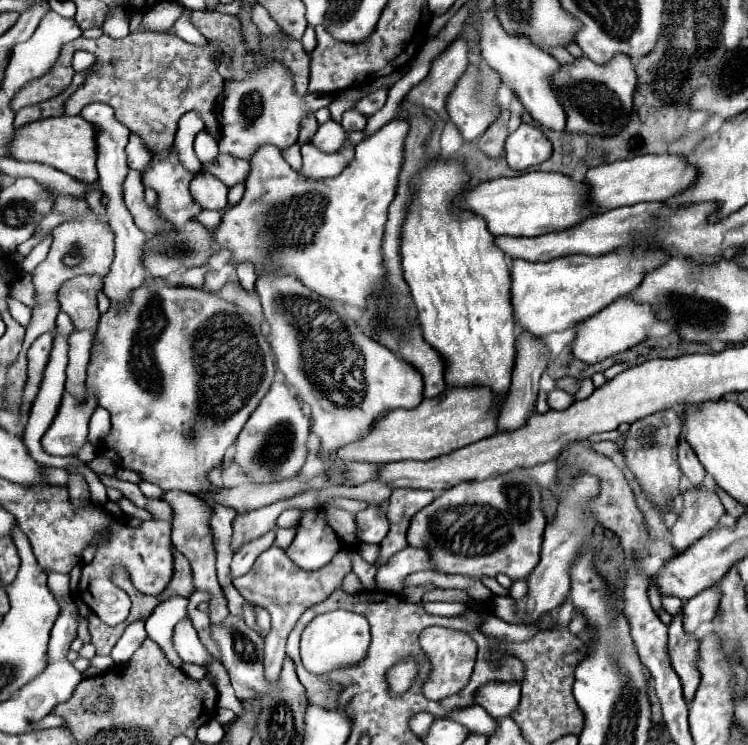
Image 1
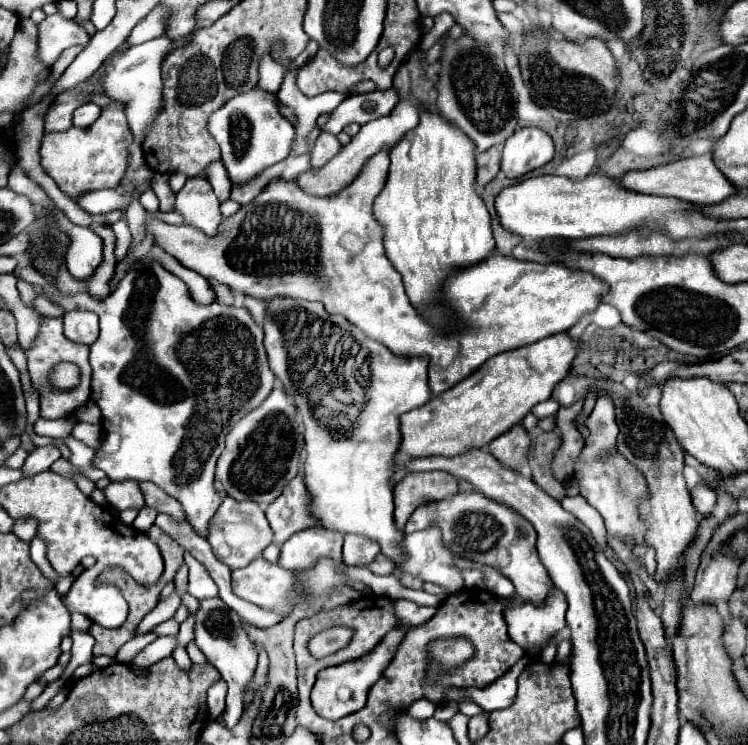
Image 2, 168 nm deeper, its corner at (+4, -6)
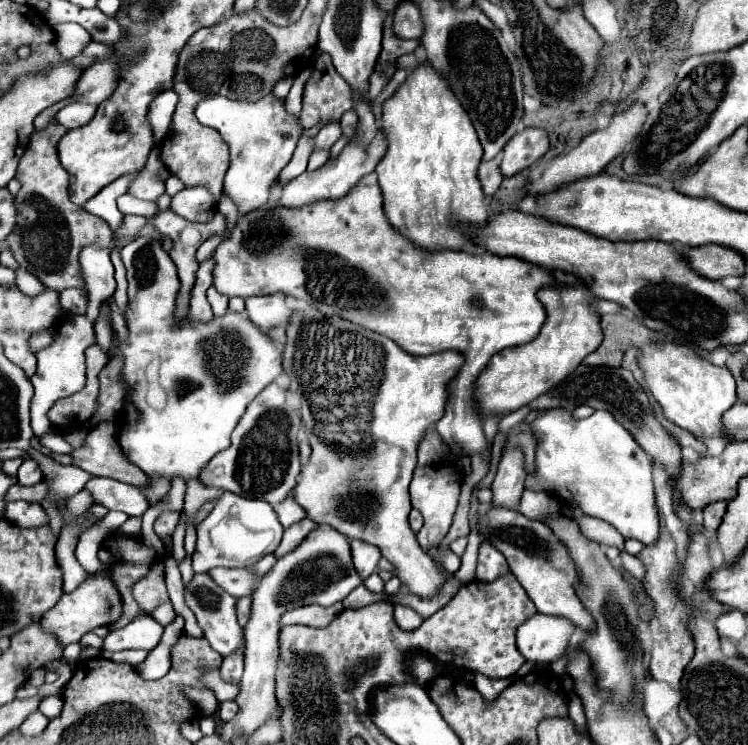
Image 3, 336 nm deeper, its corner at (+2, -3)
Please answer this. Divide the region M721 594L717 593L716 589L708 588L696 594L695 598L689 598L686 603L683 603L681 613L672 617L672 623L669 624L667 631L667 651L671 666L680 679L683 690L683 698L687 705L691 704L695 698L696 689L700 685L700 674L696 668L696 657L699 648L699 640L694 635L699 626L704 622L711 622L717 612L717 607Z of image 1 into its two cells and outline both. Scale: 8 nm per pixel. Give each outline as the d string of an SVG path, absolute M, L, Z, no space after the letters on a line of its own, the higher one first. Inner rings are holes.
M708 588L696 594L695 598L689 598L683 603L683 629L688 634L693 634L704 622L711 622L717 612L721 594L716 589Z
M682 613L672 617L667 631L667 651L671 666L680 679L687 705L695 698L696 689L700 685L700 674L695 666L699 648L696 637L683 629Z

